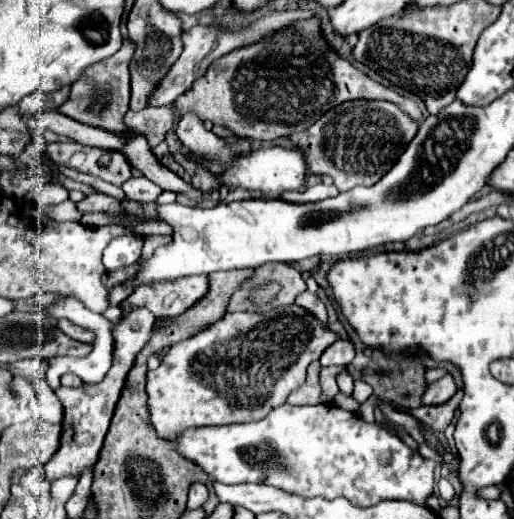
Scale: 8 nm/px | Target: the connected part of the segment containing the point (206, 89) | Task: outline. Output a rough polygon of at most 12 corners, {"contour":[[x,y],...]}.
{"contour":[[316,19],[212,63],[124,125],[156,147],[186,113],[240,137],[308,129],[350,99],[408,97],[338,57]]}

